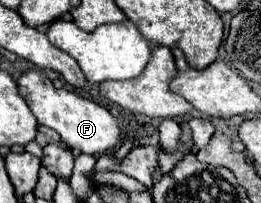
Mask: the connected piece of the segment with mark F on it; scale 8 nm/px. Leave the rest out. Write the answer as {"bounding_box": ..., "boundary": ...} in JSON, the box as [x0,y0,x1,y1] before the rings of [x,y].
{"bounding_box":[17,70,123,158],"boundary":[[[43,70],[25,72],[17,84],[19,84],[19,94],[25,96],[25,102],[29,104],[37,122],[47,128],[53,128],[71,150],[77,150],[81,154],[91,154],[97,158],[105,152],[115,150],[121,144],[123,134],[119,130],[115,116],[111,116],[103,106],[83,96],[77,96],[67,88],[55,88]]]}

